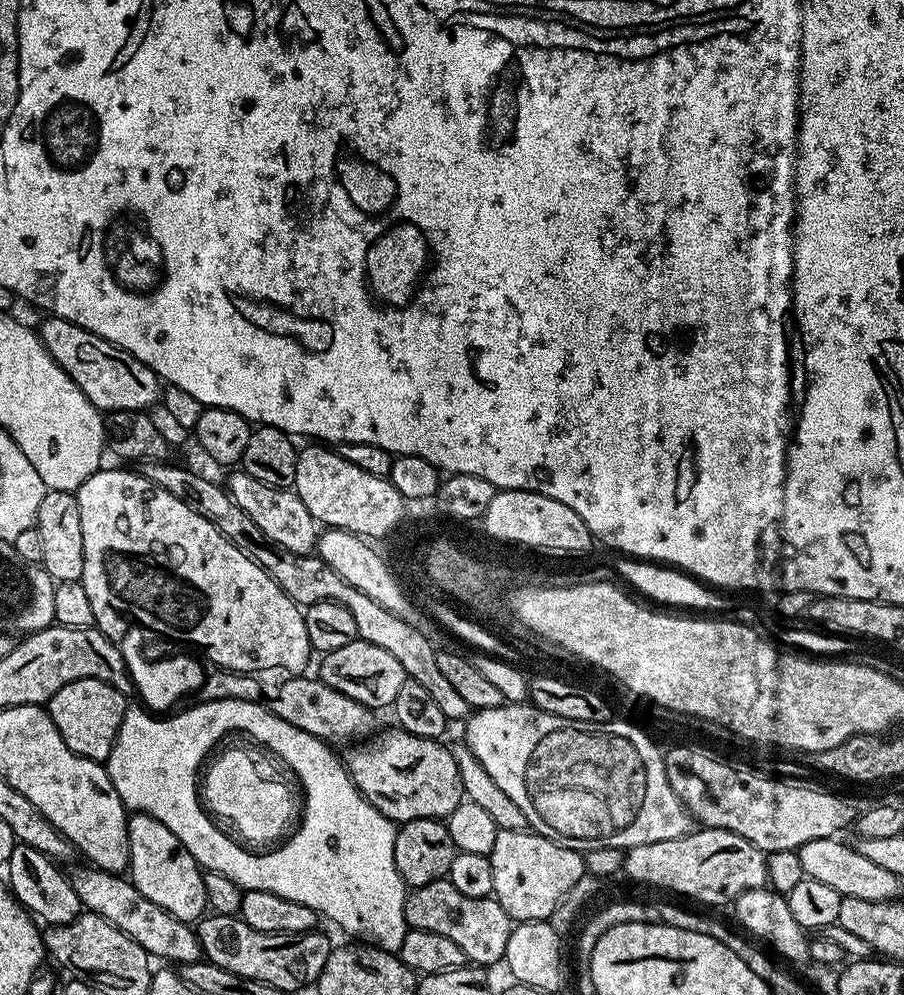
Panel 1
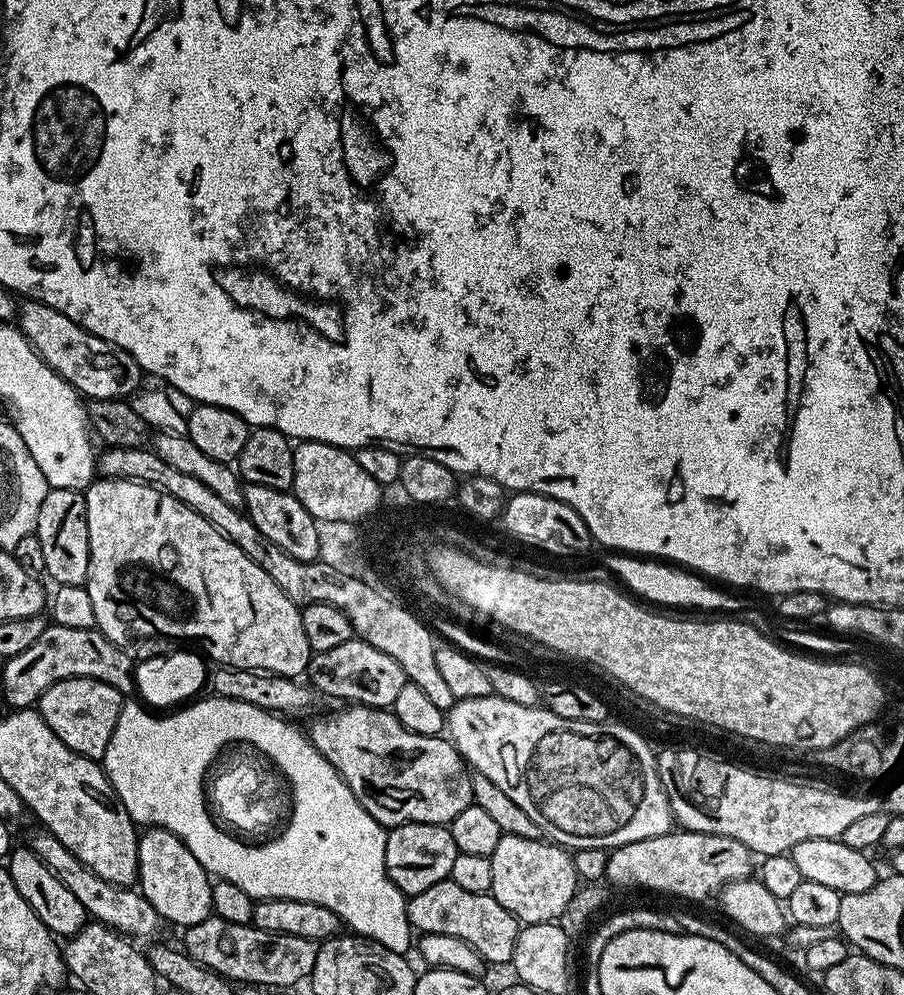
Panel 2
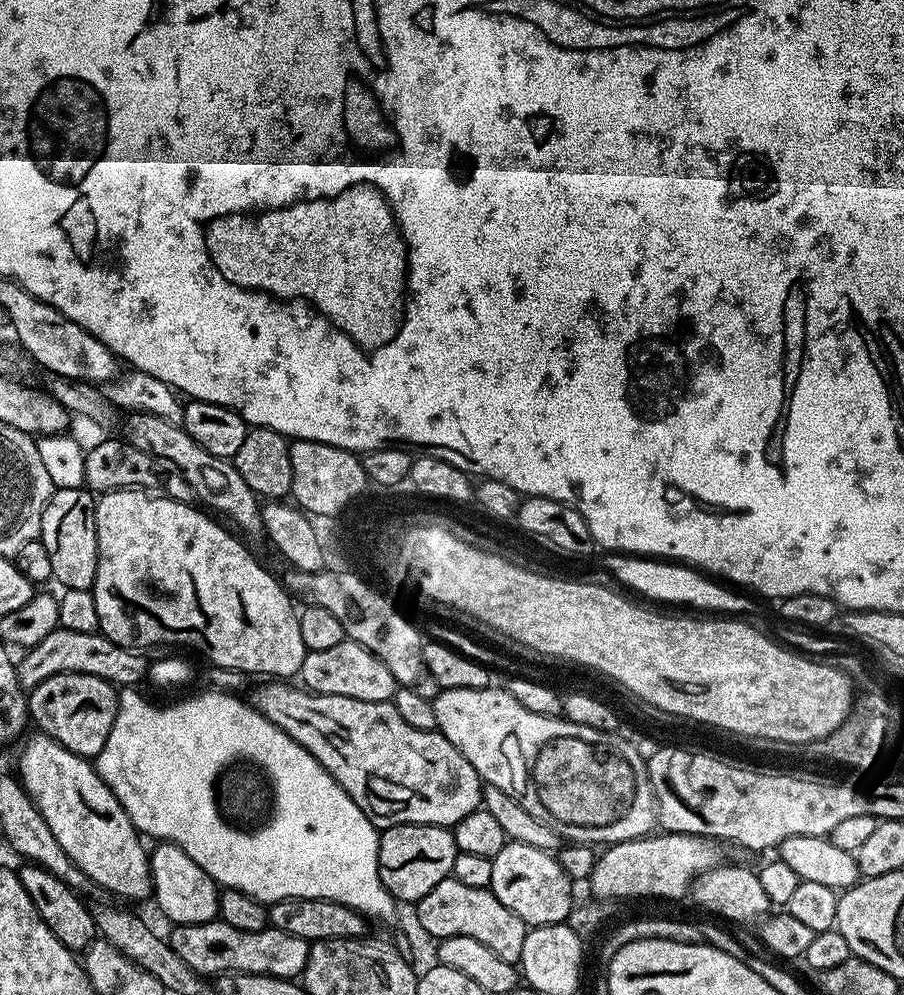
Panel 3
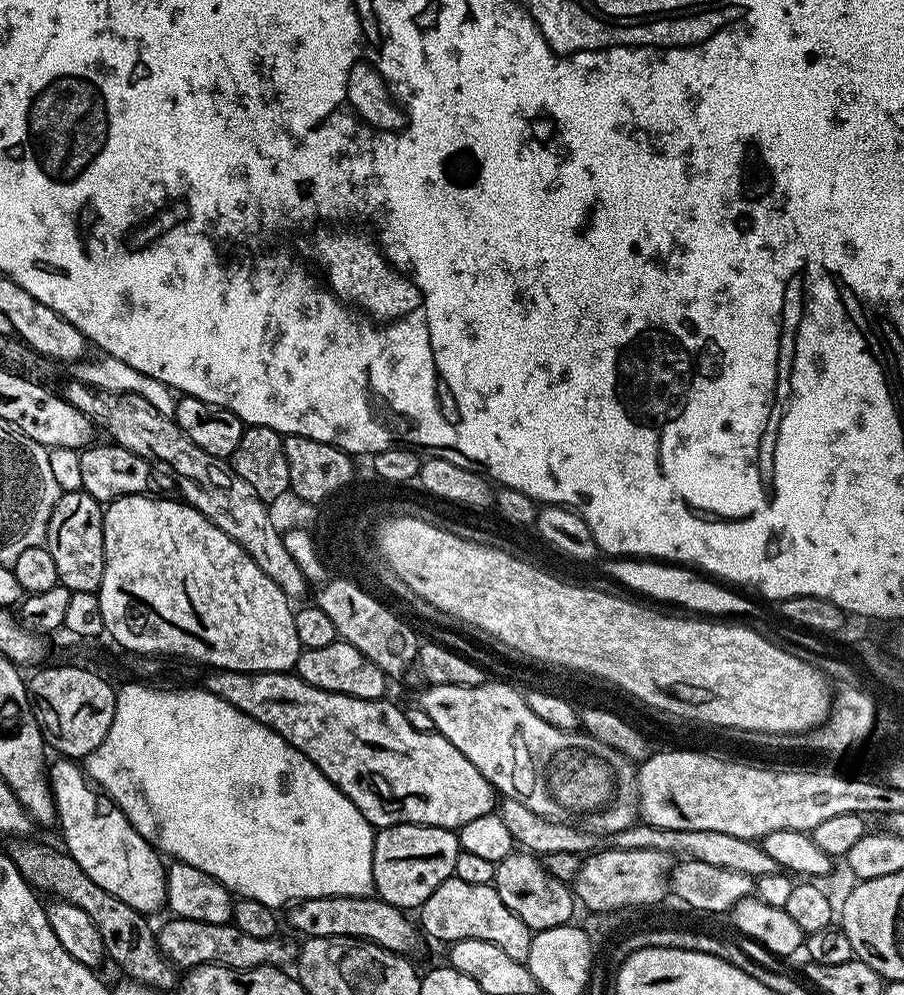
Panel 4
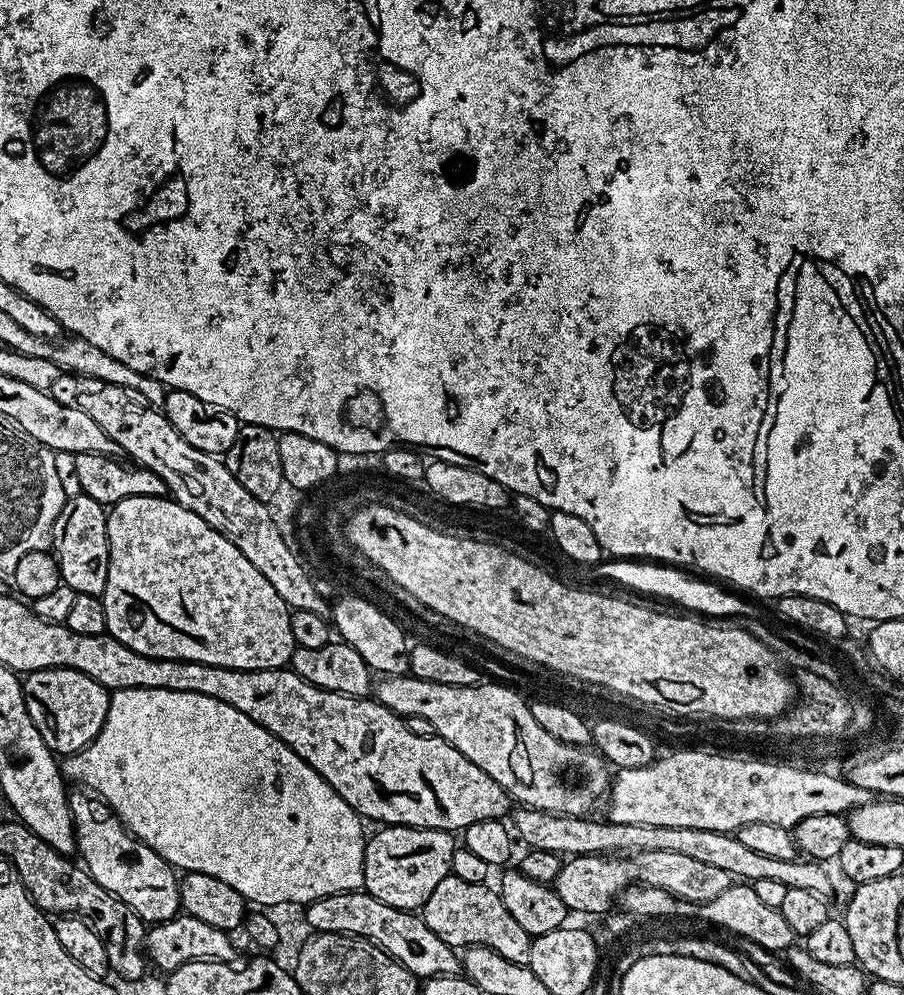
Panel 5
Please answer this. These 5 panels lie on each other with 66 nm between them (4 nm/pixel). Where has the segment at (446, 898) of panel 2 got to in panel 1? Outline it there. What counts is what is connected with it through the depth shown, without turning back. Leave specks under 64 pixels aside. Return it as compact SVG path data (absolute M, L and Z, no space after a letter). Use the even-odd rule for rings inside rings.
M446 878L421 888L412 888L404 898L404 913L409 928L430 930L434 934L442 934L442 938L450 938L450 942L455 942L464 957L476 966L499 965L503 961L506 942L510 942L514 927L514 921L495 898L466 898L466 894L458 894Z

